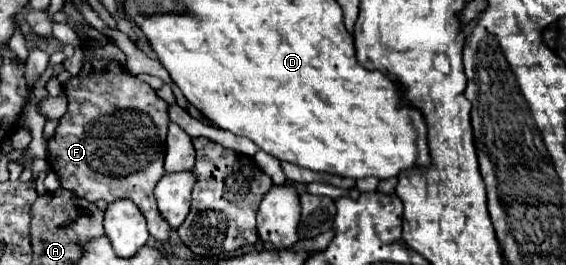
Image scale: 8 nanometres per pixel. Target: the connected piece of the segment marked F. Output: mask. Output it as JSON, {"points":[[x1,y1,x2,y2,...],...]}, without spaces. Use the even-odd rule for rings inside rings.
{"points":[[88,59,82,71,76,77,68,79,68,83,64,85,64,93,68,97,68,111,60,119,54,137,48,141,46,155,46,163,58,175,60,185,90,203,98,199,104,199,106,203,112,203,116,199,134,201,148,221,150,235,158,241,166,241,170,237,170,225,162,219,154,199,154,187,164,175,162,147,166,143,166,129,170,123,166,103,148,83,136,79,122,65,110,59]]}

